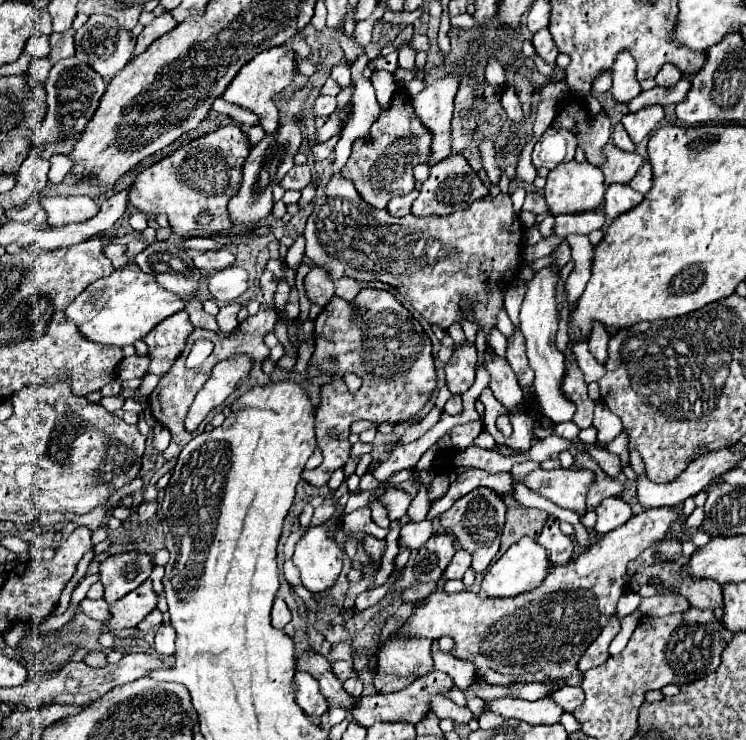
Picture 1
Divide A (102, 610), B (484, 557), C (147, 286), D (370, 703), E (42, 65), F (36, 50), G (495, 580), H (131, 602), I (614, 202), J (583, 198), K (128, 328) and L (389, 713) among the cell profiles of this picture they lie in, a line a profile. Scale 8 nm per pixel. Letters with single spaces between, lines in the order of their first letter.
A
B
C K
D L
E
F
G
H
I
J

